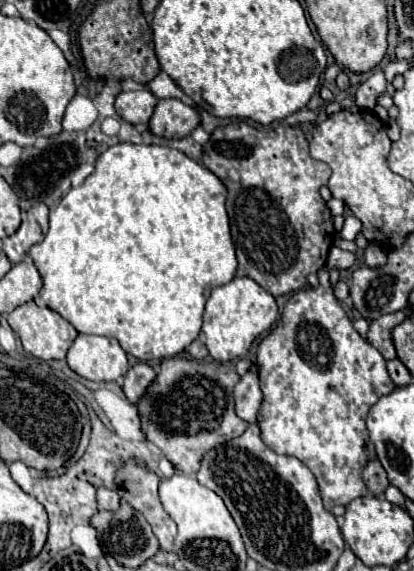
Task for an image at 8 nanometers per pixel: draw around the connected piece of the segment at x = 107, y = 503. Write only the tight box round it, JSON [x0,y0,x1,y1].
[97,488,121,512]

